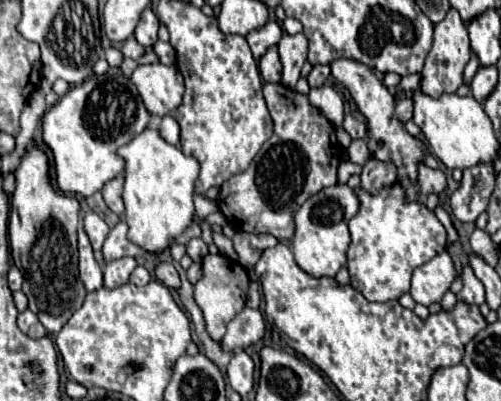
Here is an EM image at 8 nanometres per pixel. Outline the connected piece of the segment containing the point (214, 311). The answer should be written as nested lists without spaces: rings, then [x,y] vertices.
[[[219,253],[207,255],[203,259],[203,279],[195,283],[195,301],[203,309],[207,331],[215,341],[223,339],[227,323],[245,307],[247,287],[249,287],[249,275],[237,261],[231,261]]]

